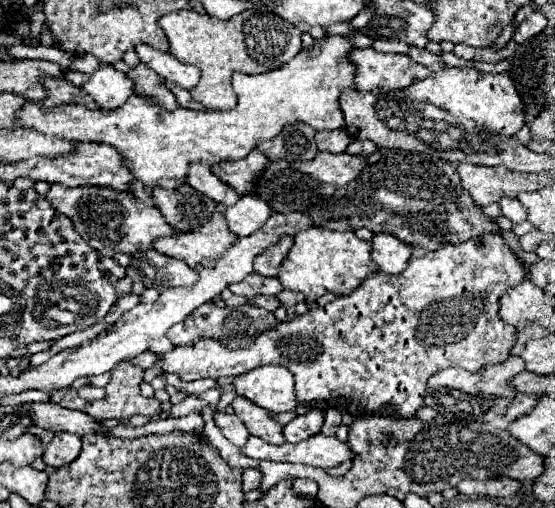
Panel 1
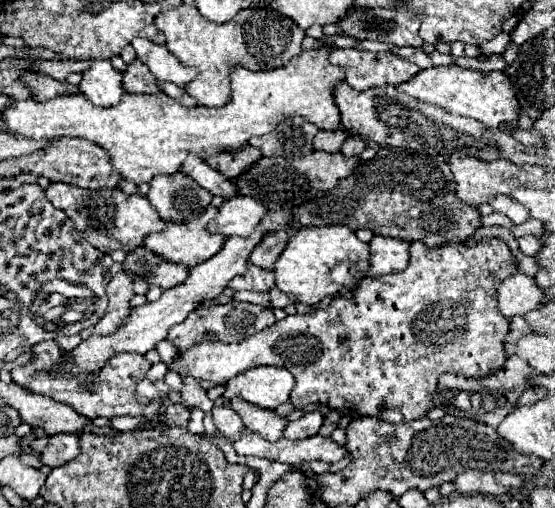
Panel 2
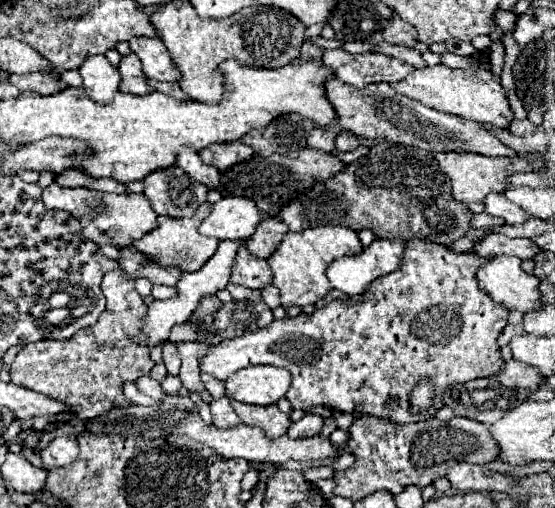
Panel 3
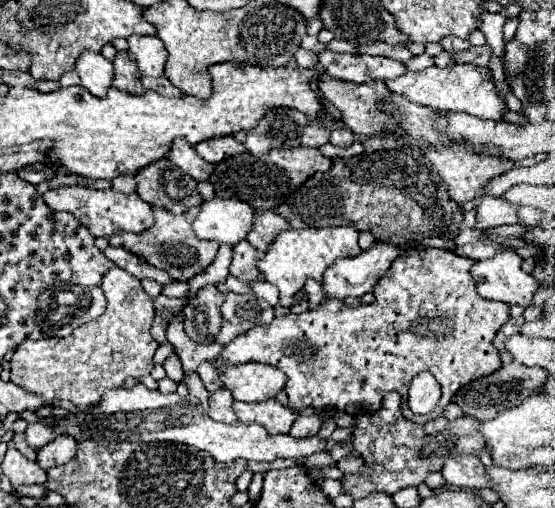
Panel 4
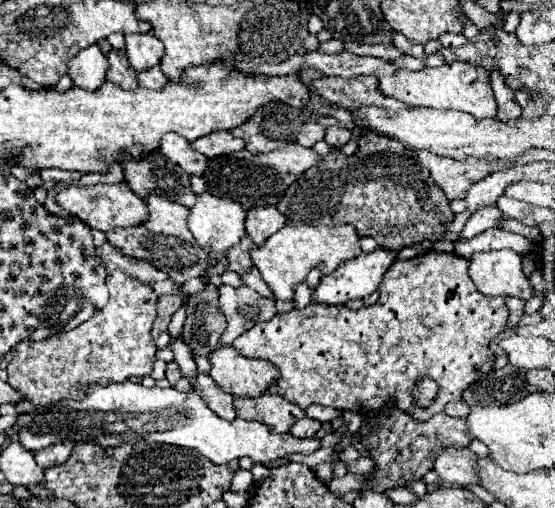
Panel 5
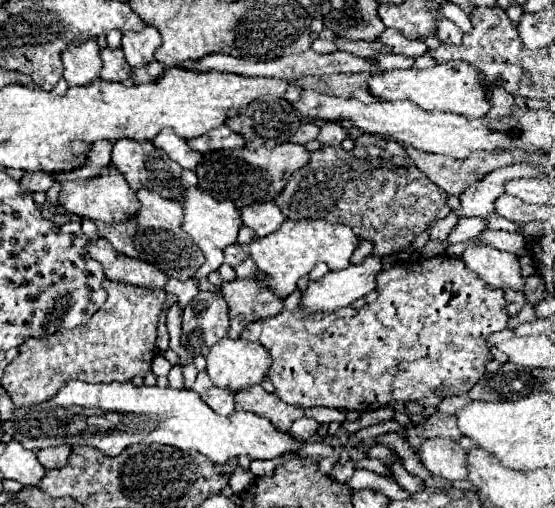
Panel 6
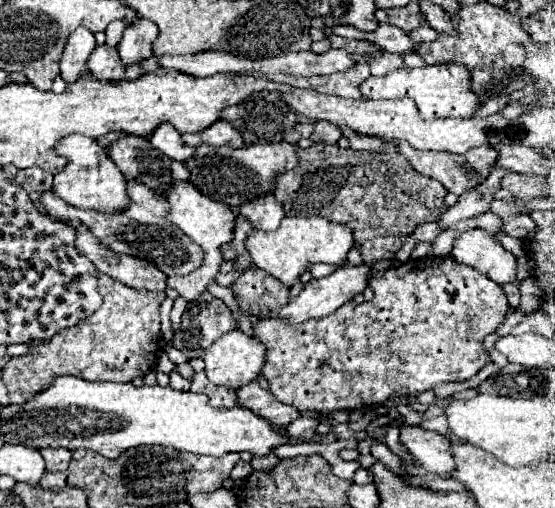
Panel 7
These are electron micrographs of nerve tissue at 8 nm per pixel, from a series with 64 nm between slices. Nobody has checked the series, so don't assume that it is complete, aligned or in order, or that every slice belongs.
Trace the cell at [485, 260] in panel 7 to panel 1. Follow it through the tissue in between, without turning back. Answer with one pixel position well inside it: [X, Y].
[524, 304]

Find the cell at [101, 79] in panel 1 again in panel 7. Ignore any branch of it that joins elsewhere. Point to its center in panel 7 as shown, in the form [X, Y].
[80, 46]

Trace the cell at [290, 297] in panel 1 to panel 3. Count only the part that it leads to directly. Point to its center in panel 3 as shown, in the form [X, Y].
[271, 296]

